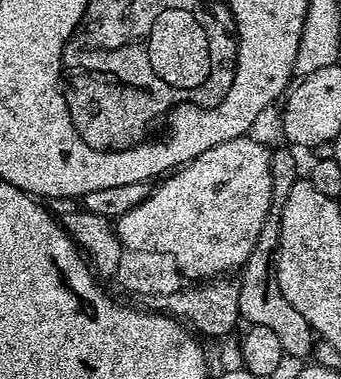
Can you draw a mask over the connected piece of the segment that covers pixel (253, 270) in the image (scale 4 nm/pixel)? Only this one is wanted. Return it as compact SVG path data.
M275 147L270 153L270 169L272 170L272 202L268 206L268 218L264 218L264 226L260 226L260 238L256 238L256 246L252 254L240 269L240 317L247 325L265 326L273 330L280 338L280 346L284 346L287 357L309 357L314 349L316 337L308 322L293 308L292 302L284 298L280 290L276 271L276 253L280 242L280 226L284 202L288 198L288 190L300 179L298 160L289 147Z

